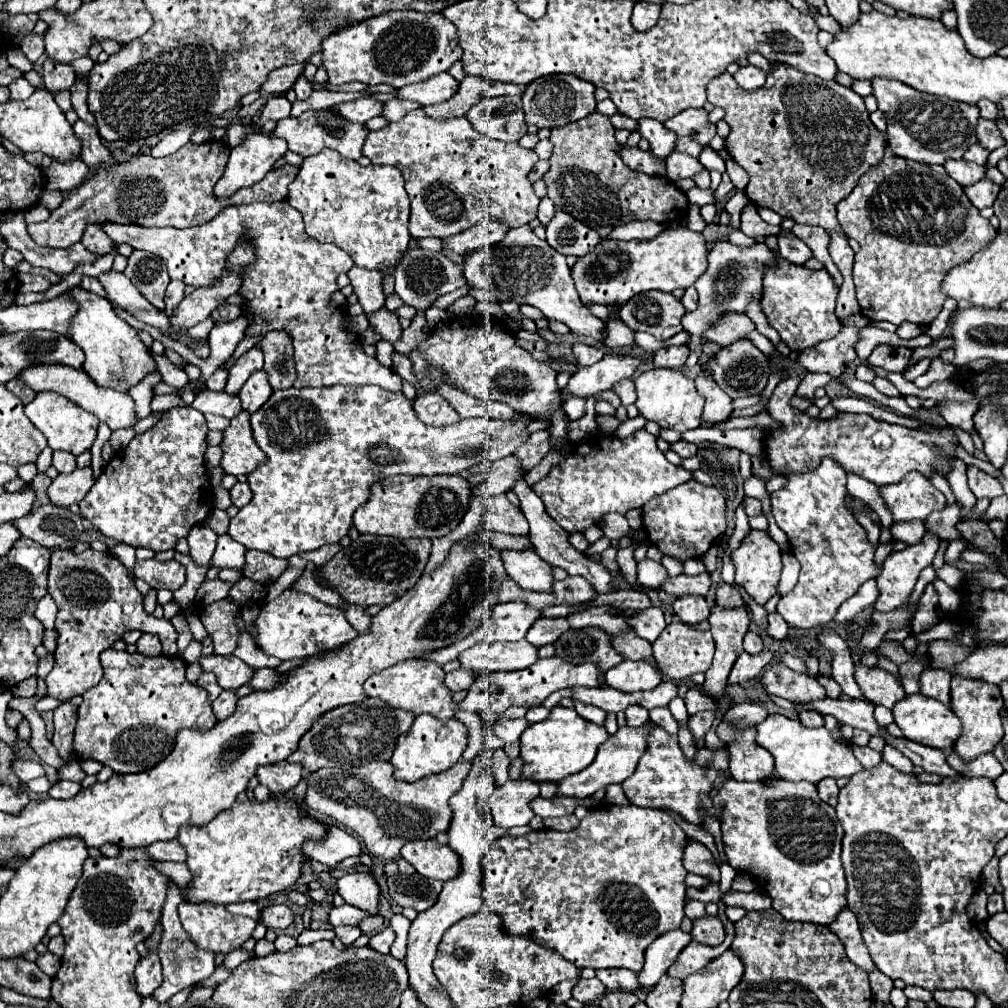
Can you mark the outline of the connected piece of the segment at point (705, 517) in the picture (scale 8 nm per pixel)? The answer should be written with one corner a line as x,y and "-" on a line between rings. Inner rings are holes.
688,480
644,504
644,530
654,546
684,562
686,558
702,556
714,544
714,540
726,532
724,508
724,496
716,486
704,486
696,480

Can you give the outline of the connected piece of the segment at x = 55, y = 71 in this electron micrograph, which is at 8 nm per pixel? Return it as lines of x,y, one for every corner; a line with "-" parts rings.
54,60
44,62
42,78
44,78
44,88
54,96
62,90
70,90
70,86
76,82
72,66
60,64
60,62
54,62

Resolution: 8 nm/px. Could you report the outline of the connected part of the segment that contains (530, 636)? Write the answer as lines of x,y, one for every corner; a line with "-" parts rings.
538,618
530,630
526,632
526,640
530,644
534,644
536,648
544,646
544,644
552,644
554,640
558,640
560,634
564,634
568,630
568,622
566,618

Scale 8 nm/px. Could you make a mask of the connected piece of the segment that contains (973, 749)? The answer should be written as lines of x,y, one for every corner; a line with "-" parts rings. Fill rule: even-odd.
954,676
950,688
950,708
962,722
962,736
954,742
954,754
958,754
964,762
972,762
980,754
992,752
994,746
1002,740
1004,728
1000,720
1000,708
1004,708
1004,700
998,686
984,684
980,680
962,680
960,676

